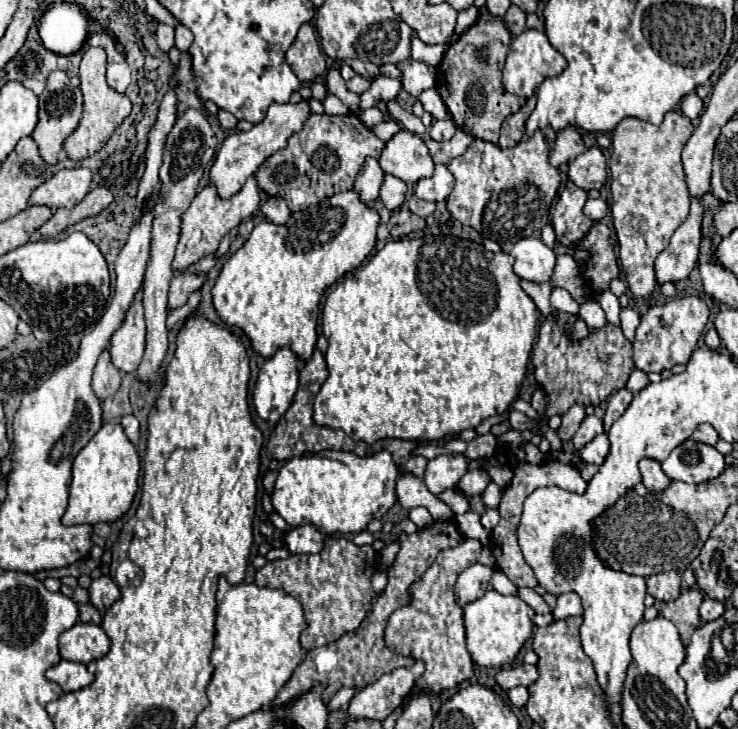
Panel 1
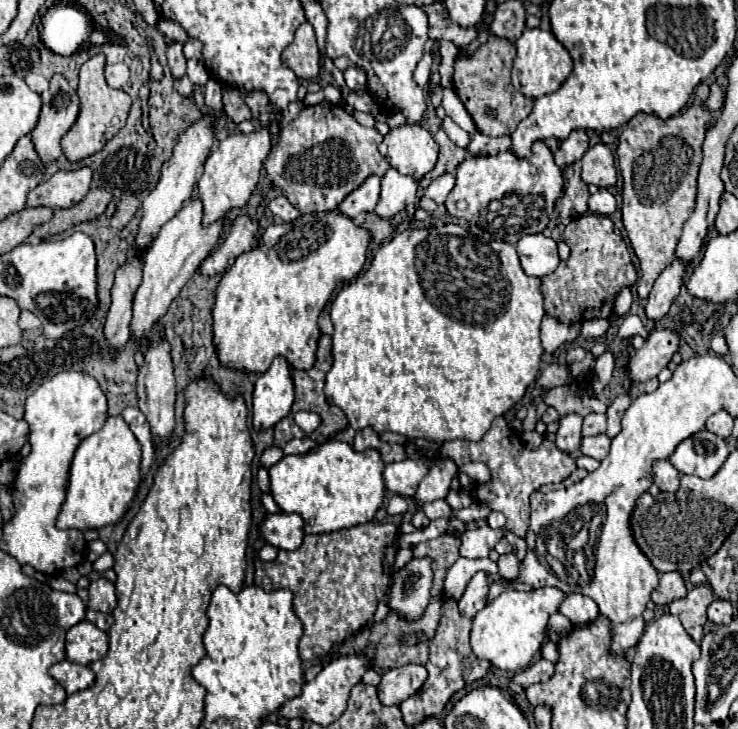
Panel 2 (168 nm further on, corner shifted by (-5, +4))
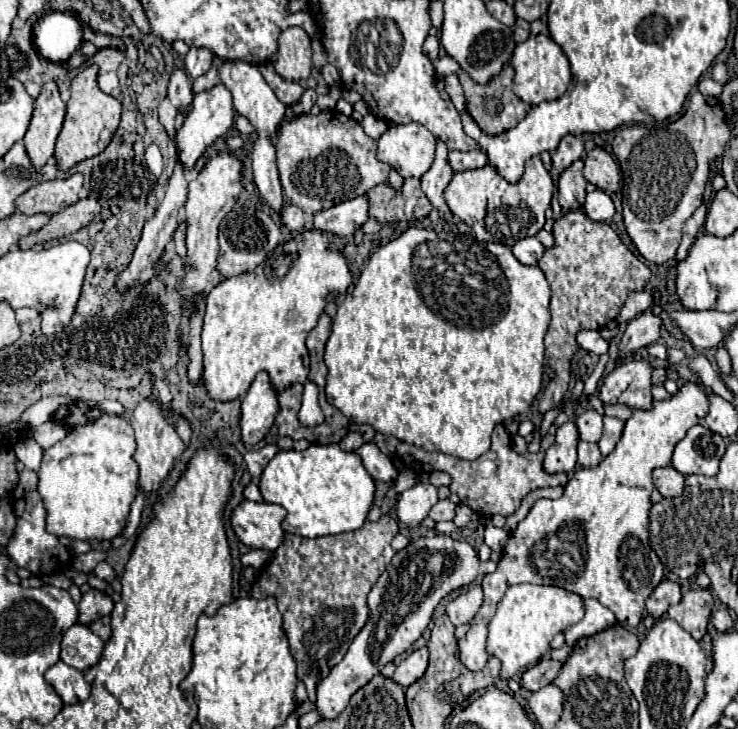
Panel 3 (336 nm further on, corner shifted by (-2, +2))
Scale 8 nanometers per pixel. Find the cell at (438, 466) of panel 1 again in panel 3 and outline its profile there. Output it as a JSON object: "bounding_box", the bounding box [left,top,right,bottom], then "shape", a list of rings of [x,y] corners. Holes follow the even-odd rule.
{"bounding_box":[397,483,437,529],"shape":[[[417,483],[415,487],[399,495],[397,517],[411,529],[419,527],[437,501],[437,487],[433,487],[431,483]]]}

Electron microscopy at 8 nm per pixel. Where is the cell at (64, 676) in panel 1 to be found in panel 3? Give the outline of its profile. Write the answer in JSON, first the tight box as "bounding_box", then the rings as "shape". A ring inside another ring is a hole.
{"bounding_box":[45,661,91,705],"shape":[[[57,661],[53,667],[47,669],[45,681],[57,691],[65,705],[81,703],[91,693],[91,685],[85,681],[83,673],[75,667],[65,665],[63,661]]]}

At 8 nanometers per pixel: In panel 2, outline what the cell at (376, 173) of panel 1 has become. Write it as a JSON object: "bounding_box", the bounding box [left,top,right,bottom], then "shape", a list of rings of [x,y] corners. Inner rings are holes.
{"bounding_box":[338,175,380,217],"shape":[[[376,175],[366,177],[366,181],[358,189],[354,189],[340,203],[338,209],[348,217],[356,217],[358,213],[364,213],[364,211],[374,211],[378,203],[378,195],[380,195],[380,177]]]}

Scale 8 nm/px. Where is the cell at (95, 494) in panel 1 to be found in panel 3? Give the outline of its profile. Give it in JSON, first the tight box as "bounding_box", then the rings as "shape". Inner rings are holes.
{"bounding_box":[37,413,139,541],"shape":[[[111,413],[75,427],[63,441],[47,449],[37,471],[37,489],[47,509],[47,531],[79,541],[111,541],[117,537],[137,495],[139,467],[133,461],[133,453],[135,435],[131,423]]]}

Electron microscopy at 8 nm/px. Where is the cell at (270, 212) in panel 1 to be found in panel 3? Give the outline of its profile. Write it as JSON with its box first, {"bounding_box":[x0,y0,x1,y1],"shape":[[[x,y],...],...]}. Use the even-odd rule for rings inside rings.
{"bounding_box":[283,205,303,231],"shape":[[[285,205],[283,207],[283,223],[289,231],[301,231],[303,229],[303,211],[295,205]]]}

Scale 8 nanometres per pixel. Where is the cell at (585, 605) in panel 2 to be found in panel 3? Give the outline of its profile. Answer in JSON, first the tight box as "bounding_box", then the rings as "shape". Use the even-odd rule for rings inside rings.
{"bounding_box":[565,599,617,647],"shape":[[[585,599],[585,605],[587,605],[585,617],[565,631],[565,641],[569,647],[573,647],[577,643],[577,639],[595,635],[595,633],[603,631],[605,627],[613,627],[617,623],[613,611],[609,611],[597,599]]]}

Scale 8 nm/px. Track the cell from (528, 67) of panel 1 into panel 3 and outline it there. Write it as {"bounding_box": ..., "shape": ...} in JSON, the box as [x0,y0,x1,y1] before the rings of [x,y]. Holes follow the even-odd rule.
{"bounding_box":[511,35,571,105],"shape":[[[531,35],[527,41],[519,43],[511,57],[511,65],[515,69],[513,91],[519,99],[523,99],[529,105],[539,105],[543,101],[559,99],[571,83],[569,59],[563,55],[561,47],[547,35]]]}

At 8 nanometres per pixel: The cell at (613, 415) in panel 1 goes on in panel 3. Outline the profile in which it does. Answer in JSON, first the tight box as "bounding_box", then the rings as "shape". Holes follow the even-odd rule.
{"bounding_box":[599,417,625,457],"shape":[[[603,417],[603,423],[605,423],[605,429],[603,429],[603,437],[599,441],[599,449],[601,449],[601,455],[607,457],[615,449],[617,441],[621,439],[625,423],[615,417]]]}

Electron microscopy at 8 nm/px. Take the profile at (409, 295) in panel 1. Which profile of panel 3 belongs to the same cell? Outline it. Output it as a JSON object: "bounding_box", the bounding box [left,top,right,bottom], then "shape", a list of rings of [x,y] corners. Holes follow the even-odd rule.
{"bounding_box":[325,227,551,461],"shape":[[[411,227],[411,229],[407,229],[401,237],[397,237],[395,241],[389,241],[387,245],[379,247],[379,249],[371,255],[369,263],[367,263],[365,269],[361,271],[361,277],[359,277],[355,289],[353,289],[351,293],[347,293],[347,297],[339,303],[337,315],[333,317],[333,329],[331,329],[331,335],[329,335],[329,339],[327,339],[327,347],[325,347],[325,365],[327,365],[327,369],[329,369],[329,373],[327,373],[327,387],[325,387],[327,399],[329,399],[329,403],[331,403],[333,407],[337,407],[351,423],[367,423],[367,425],[371,425],[375,431],[379,431],[379,433],[383,433],[383,435],[393,435],[393,437],[397,437],[399,441],[413,443],[415,447],[421,447],[421,449],[425,449],[425,451],[441,451],[441,453],[453,455],[453,457],[457,457],[457,459],[469,459],[469,461],[471,461],[471,459],[477,459],[477,457],[481,457],[483,453],[489,451],[489,445],[491,445],[491,439],[489,439],[489,437],[491,437],[493,427],[499,425],[499,423],[503,423],[503,421],[507,421],[507,419],[513,419],[513,417],[525,413],[525,411],[531,407],[531,403],[535,401],[535,397],[537,397],[537,393],[539,393],[539,389],[541,389],[541,383],[543,383],[543,367],[545,367],[545,345],[543,345],[543,339],[545,339],[545,333],[547,333],[547,327],[549,327],[549,317],[551,317],[551,315],[549,315],[549,297],[551,297],[551,289],[549,289],[549,283],[547,283],[545,275],[541,275],[541,269],[535,267],[535,265],[529,267],[529,265],[519,263],[519,261],[515,259],[515,255],[511,253],[509,247],[505,247],[505,245],[501,245],[501,243],[483,243],[483,241],[477,241],[473,235],[461,235],[461,233],[455,233],[455,231],[441,231],[441,233],[437,233],[437,231],[433,231],[433,229],[417,229],[417,227]]]}

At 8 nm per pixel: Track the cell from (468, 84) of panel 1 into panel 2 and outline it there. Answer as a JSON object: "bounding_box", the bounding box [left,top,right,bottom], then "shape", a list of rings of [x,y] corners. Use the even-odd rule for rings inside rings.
{"bounding_box":[452,35,533,137],"shape":[[[490,35],[488,41],[482,43],[470,57],[464,57],[464,51],[460,51],[454,63],[454,77],[452,77],[454,91],[468,109],[478,131],[488,137],[510,135],[516,129],[516,125],[524,121],[524,117],[528,117],[533,108],[533,100],[518,93],[510,83],[510,69],[514,55],[516,55],[514,43]]]}

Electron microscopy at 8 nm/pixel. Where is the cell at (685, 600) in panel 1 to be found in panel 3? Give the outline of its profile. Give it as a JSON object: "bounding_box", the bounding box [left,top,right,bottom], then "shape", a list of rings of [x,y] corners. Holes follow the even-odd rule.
{"bounding_box":[669,589,713,641],"shape":[[[691,589],[687,591],[677,605],[669,607],[669,617],[677,621],[693,639],[701,641],[707,633],[707,623],[713,609],[713,595],[709,589]]]}

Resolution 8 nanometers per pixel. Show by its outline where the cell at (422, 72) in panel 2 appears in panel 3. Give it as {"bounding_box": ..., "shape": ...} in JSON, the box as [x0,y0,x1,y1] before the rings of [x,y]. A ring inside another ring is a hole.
{"bounding_box":[423,35,439,59],"shape":[[[429,35],[423,43],[423,52],[429,59],[435,59],[439,53],[439,39],[437,37]]]}

